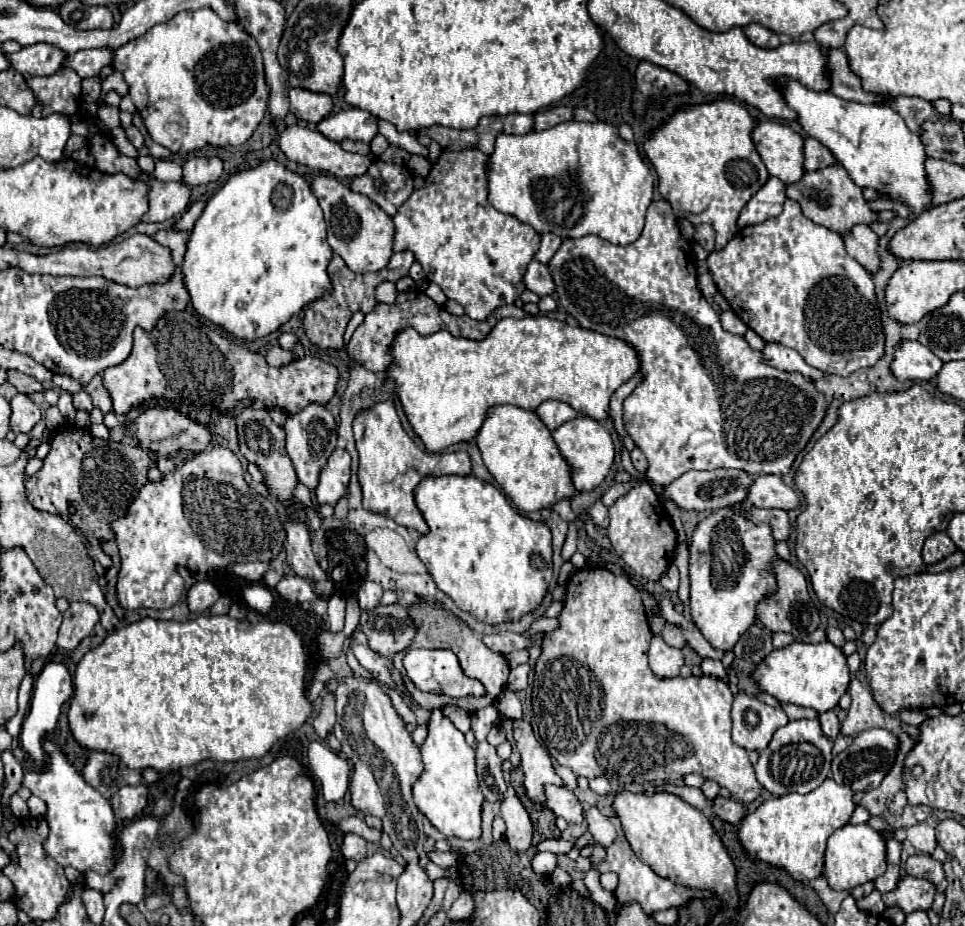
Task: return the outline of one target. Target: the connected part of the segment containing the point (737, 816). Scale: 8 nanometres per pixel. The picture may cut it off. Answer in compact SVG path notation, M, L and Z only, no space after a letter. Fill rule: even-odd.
M723 797L713 799L713 811L721 821L727 821L731 825L739 825L739 821L745 815L743 803L739 803L737 799L723 799Z

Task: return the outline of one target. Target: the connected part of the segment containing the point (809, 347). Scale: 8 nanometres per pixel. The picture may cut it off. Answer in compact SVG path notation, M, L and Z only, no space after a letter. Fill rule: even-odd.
M787 199L779 217L739 229L725 249L713 251L707 257L707 263L719 293L749 325L749 329L753 329L767 343L781 343L795 349L811 367L823 373L849 377L853 371L871 367L883 357L885 335L871 273L847 255L839 233L803 217L797 201Z

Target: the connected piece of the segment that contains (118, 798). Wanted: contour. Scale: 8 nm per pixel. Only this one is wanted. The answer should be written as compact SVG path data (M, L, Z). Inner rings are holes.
M127 785L117 791L111 799L111 807L117 817L121 817L121 809L125 807L125 819L135 819L147 805L147 785Z

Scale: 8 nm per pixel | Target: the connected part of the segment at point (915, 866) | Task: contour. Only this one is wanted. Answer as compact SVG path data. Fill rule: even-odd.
M913 855L913 857L909 857L905 861L905 871L911 877L931 881L931 885L935 885L935 887L939 887L941 881L945 879L943 865L935 859L931 859L931 855Z

